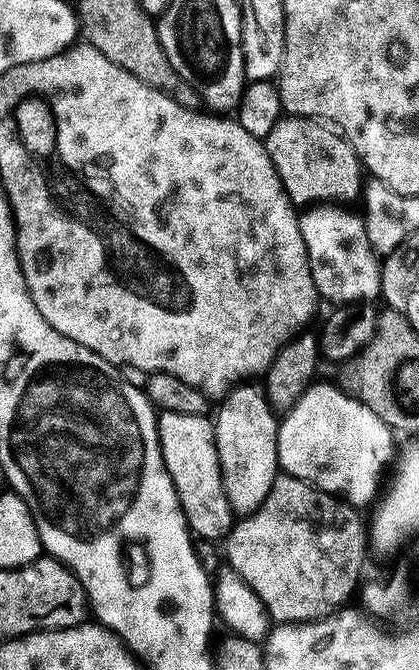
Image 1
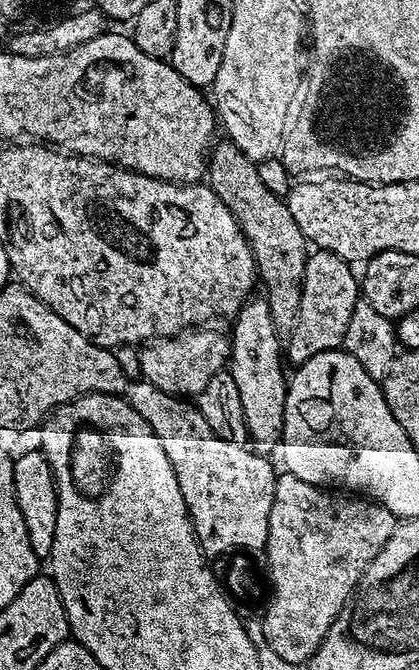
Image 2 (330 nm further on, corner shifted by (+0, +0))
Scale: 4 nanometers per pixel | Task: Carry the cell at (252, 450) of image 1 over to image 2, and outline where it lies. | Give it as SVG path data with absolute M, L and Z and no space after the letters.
M249 298L244 305L240 307L239 312L234 317L234 323L236 325L230 328L230 339L232 342L232 354L230 357L230 371L234 378L234 386L238 386L238 395L242 397L242 414L246 414L246 430L248 431L248 440L254 445L255 451L260 454L271 453L271 448L281 443L284 435L284 411L286 410L286 394L288 393L288 380L286 379L286 372L284 376L284 368L286 369L285 361L282 359L282 341L279 336L276 335L274 330L274 318L270 318L270 306L267 299Z

